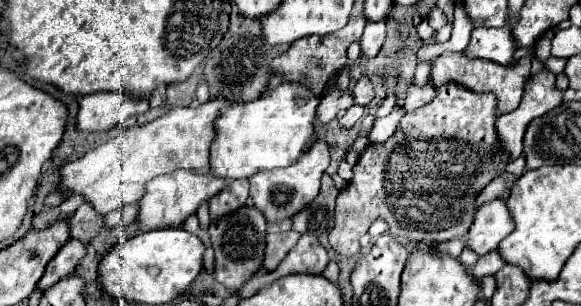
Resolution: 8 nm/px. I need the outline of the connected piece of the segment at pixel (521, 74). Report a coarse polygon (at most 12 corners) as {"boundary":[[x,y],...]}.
{"boundary":[[443,53],[431,85],[457,83],[497,97],[497,115],[517,109],[531,55],[513,65]]}

